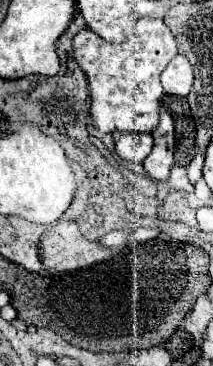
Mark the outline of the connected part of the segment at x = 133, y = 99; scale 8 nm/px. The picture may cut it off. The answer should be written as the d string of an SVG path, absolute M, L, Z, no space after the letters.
M156 17L136 19L136 25L134 25L134 31L130 33L130 37L118 45L104 41L100 35L96 35L90 29L84 29L74 37L72 49L74 49L76 63L88 77L90 99L92 99L90 117L92 117L92 125L100 133L116 133L116 131L120 131L120 133L152 133L158 127L158 119L160 119L158 107L160 107L160 99L164 93L164 89L160 85L160 73L170 63L170 59L178 53L176 39L162 19L156 19Z

